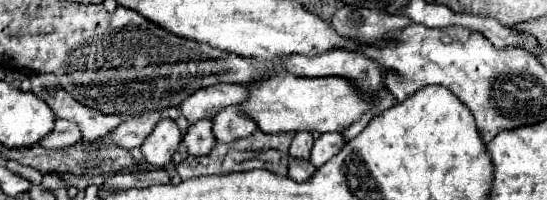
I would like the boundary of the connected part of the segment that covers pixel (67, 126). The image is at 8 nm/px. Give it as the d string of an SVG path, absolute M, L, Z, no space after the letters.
M56 119L54 131L50 131L50 135L46 135L46 139L42 139L42 143L38 145L44 149L64 149L70 145L76 145L80 139L82 139L82 133L76 123Z

